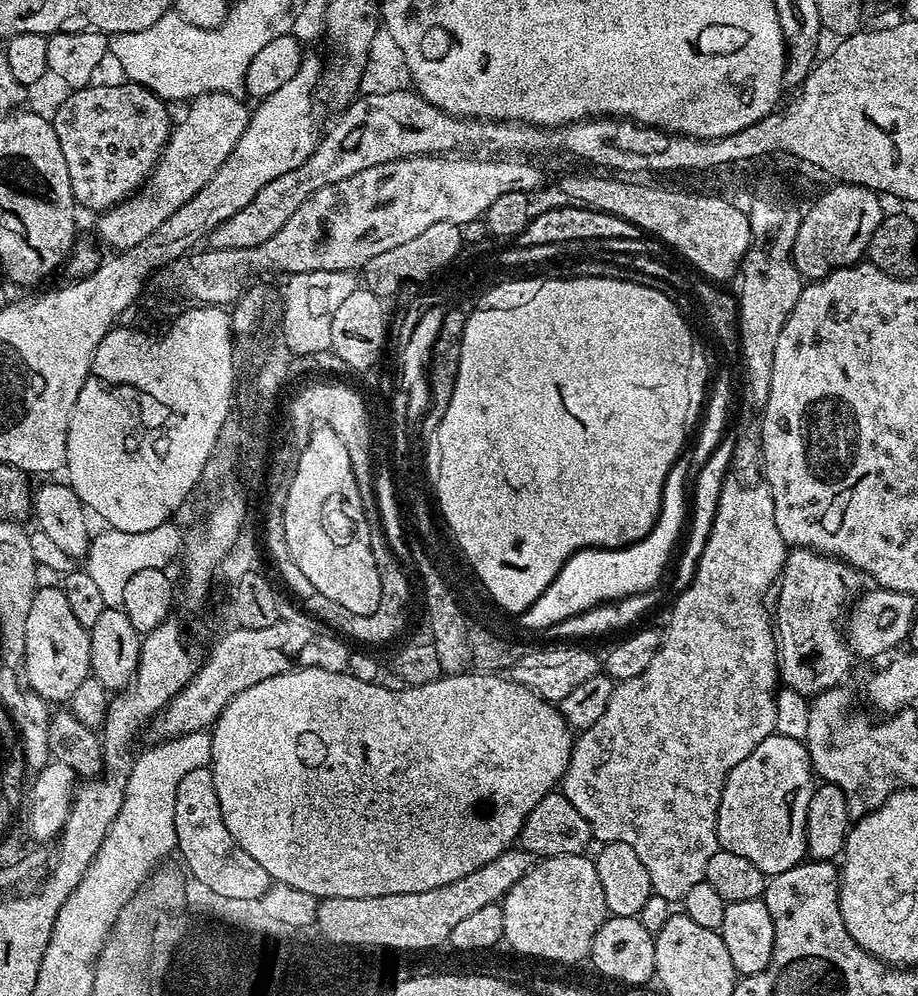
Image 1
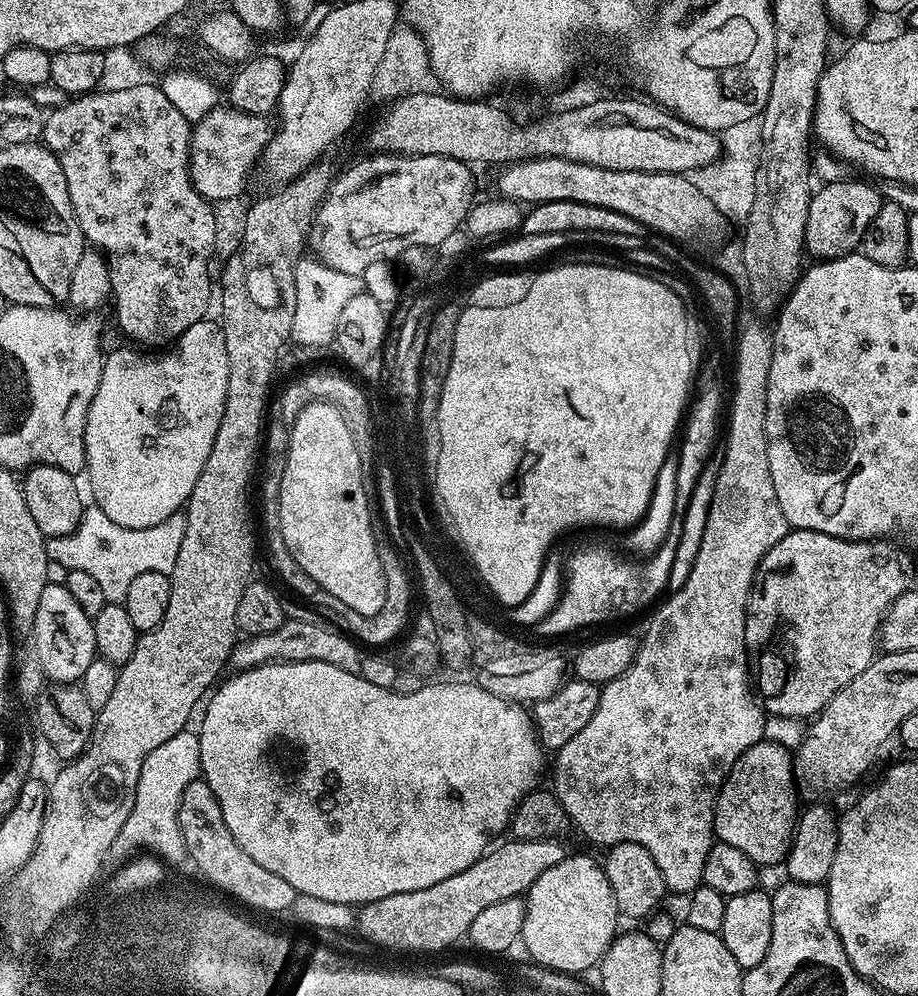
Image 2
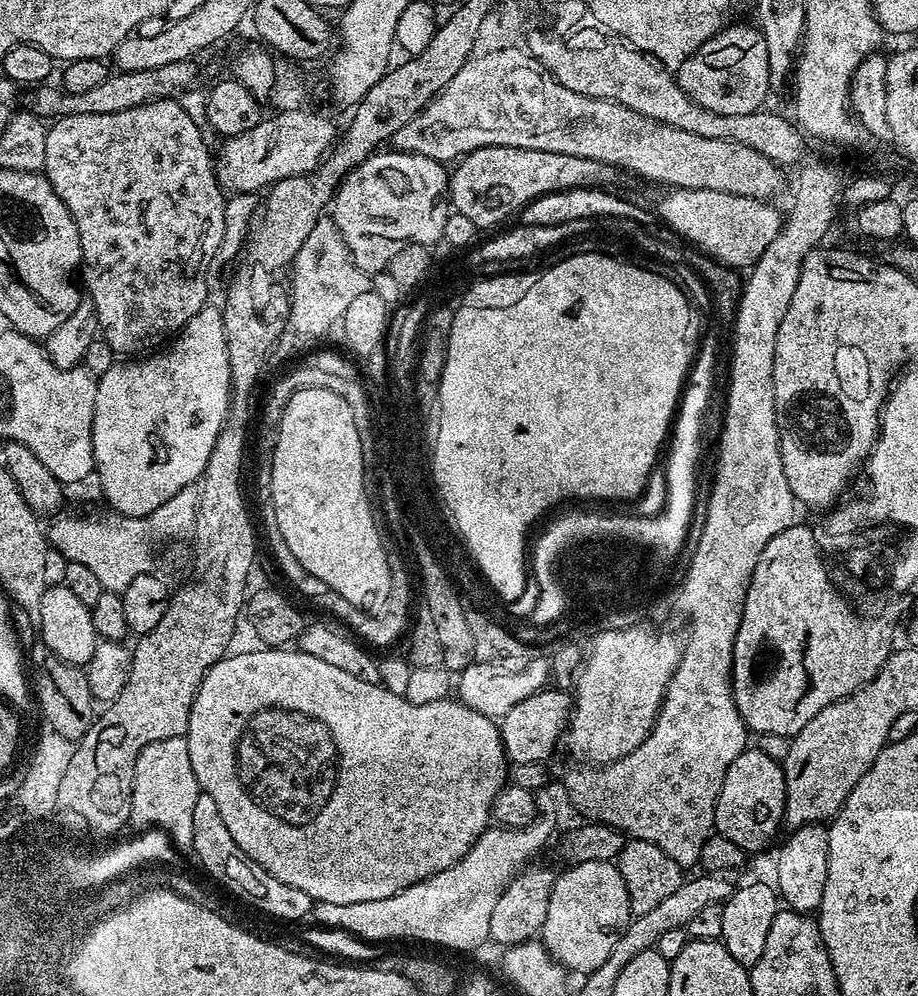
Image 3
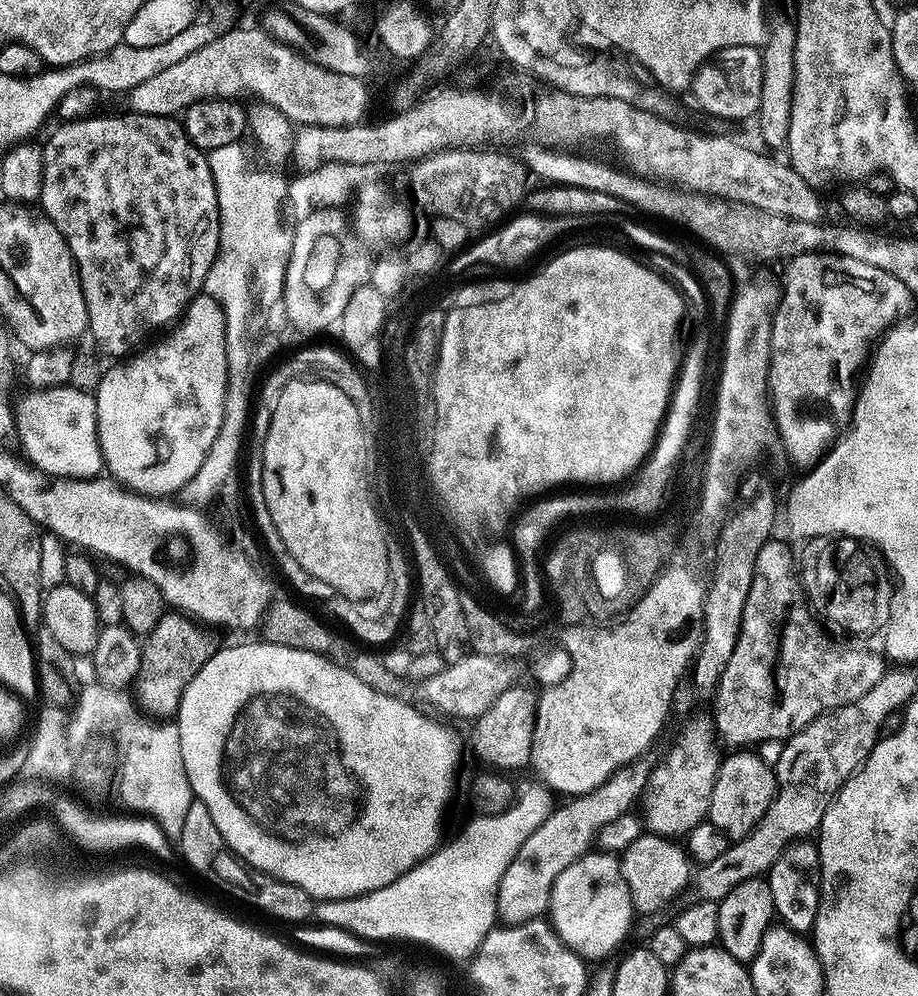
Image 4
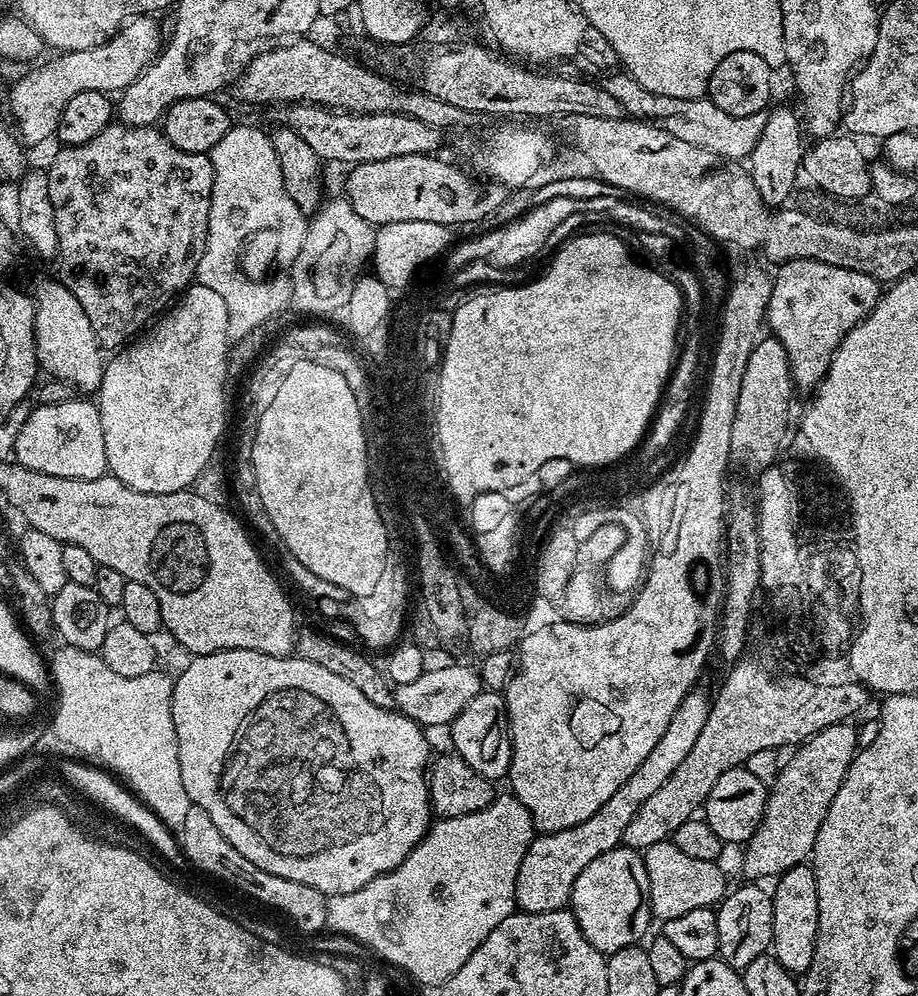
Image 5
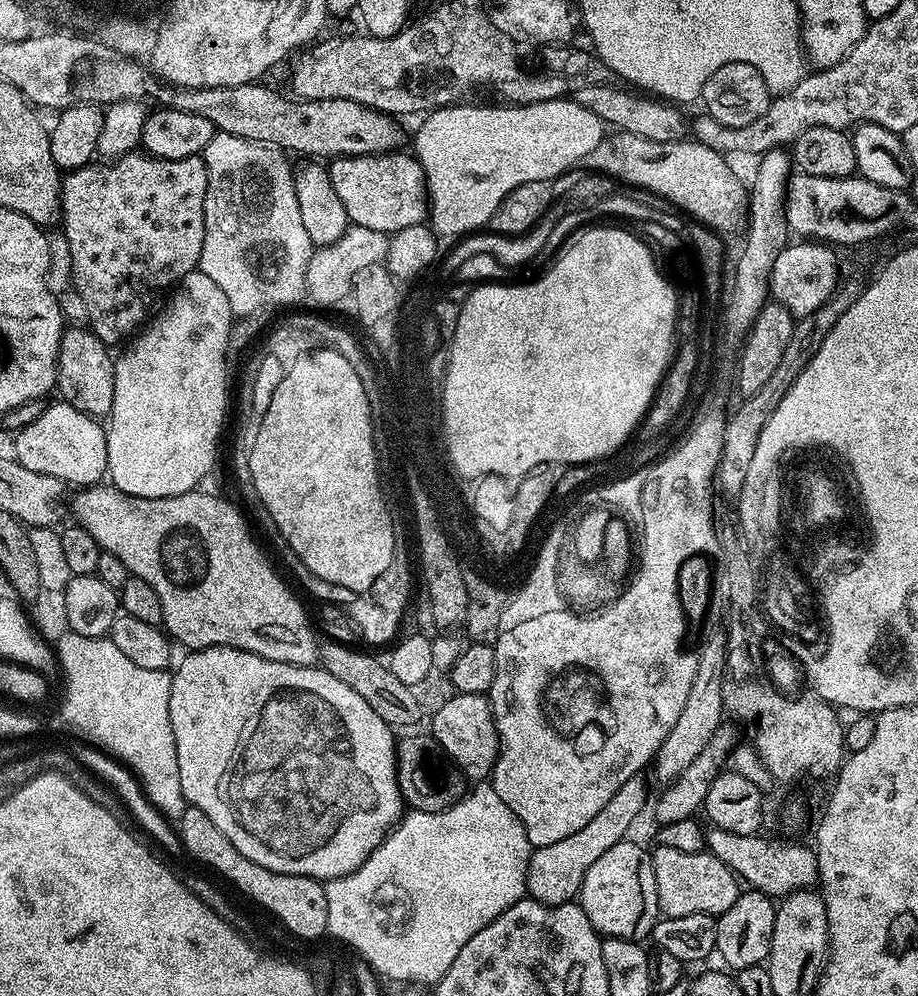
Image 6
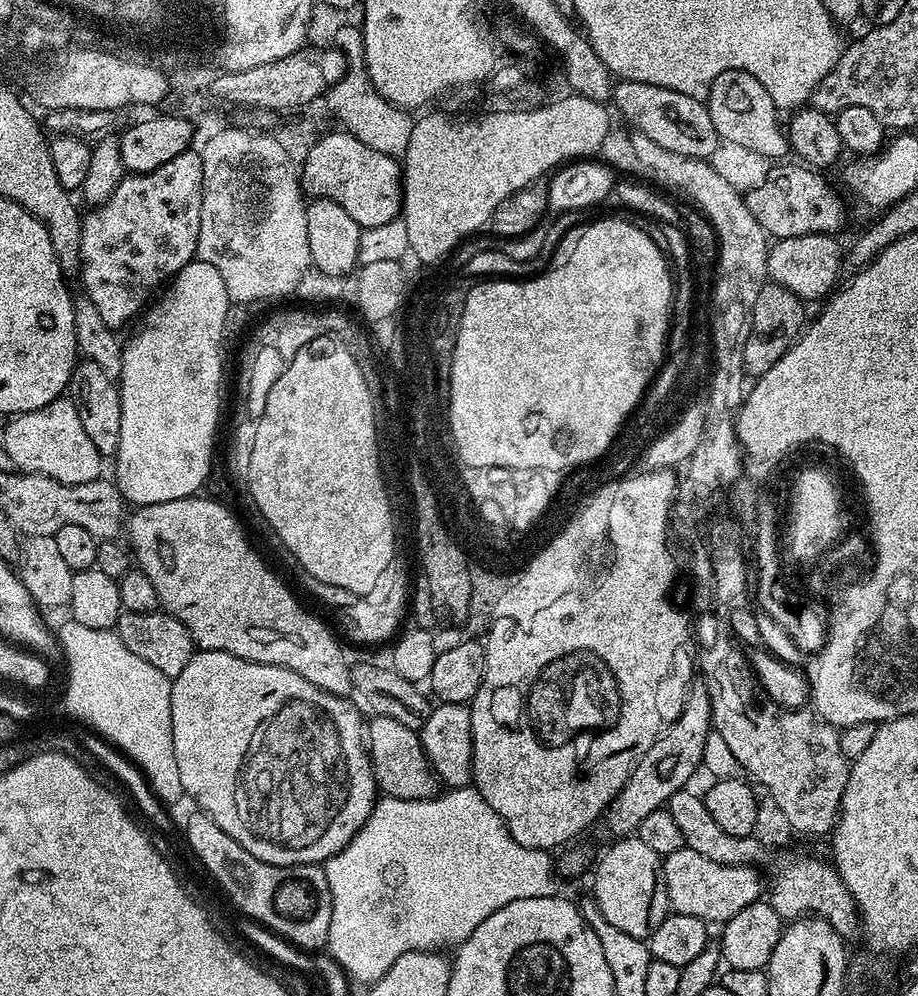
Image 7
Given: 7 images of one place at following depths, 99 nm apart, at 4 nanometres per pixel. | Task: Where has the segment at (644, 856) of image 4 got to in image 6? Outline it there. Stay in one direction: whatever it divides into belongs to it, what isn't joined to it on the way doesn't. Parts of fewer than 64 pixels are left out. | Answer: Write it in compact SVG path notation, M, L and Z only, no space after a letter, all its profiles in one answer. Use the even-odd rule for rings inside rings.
M656 846L650 855L654 883L658 885L658 906L664 916L682 918L686 914L706 914L719 918L740 897L742 884L736 873L707 850L685 854L682 850L670 850L670 846Z

